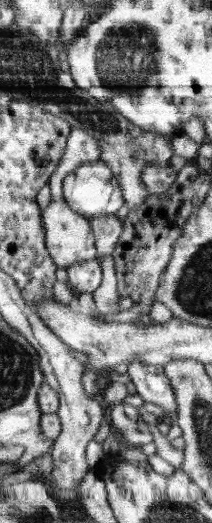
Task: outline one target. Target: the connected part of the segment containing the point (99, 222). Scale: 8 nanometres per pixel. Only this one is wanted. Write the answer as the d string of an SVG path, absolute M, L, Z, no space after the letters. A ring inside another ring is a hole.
M99 215L98 217L89 217L89 220L91 220L92 230L96 234L98 249L96 259L101 263L102 258L114 255L114 250L123 235L124 221L119 220L115 215Z

